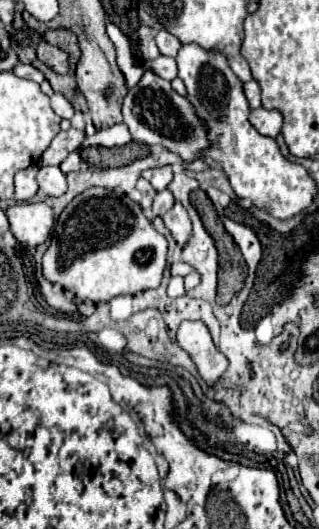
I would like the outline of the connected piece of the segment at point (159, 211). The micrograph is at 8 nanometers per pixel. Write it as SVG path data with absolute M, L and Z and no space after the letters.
M168 189L156 193L156 199L152 203L152 217L164 217L166 211L170 211L174 205L174 197Z

